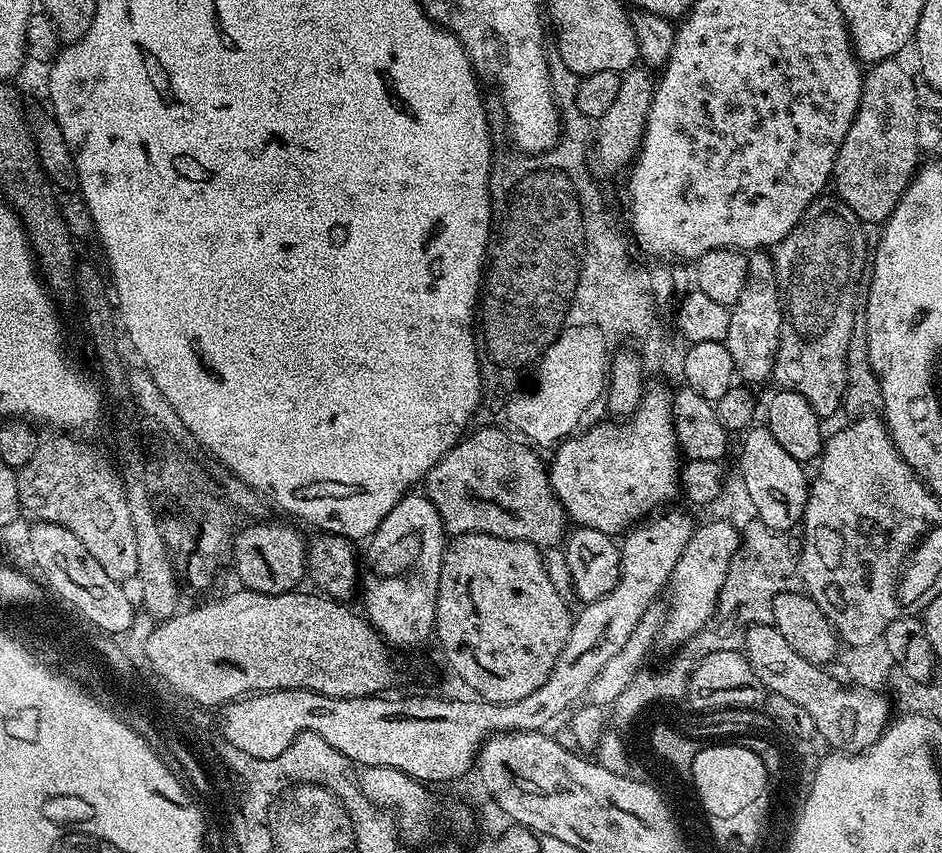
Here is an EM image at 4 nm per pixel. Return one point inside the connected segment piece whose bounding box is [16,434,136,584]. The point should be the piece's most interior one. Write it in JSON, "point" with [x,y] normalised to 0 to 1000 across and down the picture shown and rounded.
{"point":[72,566]}

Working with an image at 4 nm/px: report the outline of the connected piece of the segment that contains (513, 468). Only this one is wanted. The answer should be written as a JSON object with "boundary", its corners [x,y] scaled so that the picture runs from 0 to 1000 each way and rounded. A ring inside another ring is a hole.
{"boundary":[[[531,502],[498,505],[450,559],[449,576],[465,598],[471,613],[471,623],[477,630],[483,631],[506,624],[529,631],[557,633],[574,644],[593,639],[600,632],[599,618],[604,618],[605,611],[588,579],[586,567],[582,564],[579,540],[576,544],[564,530],[566,526],[559,519],[551,519],[547,521]]]}

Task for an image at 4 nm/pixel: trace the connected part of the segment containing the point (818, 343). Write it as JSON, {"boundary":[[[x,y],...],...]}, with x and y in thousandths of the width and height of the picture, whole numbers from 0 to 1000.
{"boundary":[[[872,227],[854,247],[843,270],[839,270],[835,279],[823,292],[822,304],[824,334],[828,336],[832,363],[832,383],[828,386],[824,428],[820,430],[823,449],[828,449],[825,451],[831,458],[851,462],[851,467],[864,476],[872,490],[879,490],[893,482],[896,458],[900,455],[900,407],[907,387],[907,373],[911,369],[909,341],[912,338],[914,341],[919,311],[924,305],[924,287],[916,277],[916,261],[895,234],[883,227]]]}

